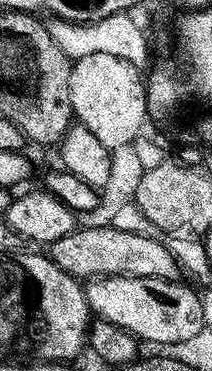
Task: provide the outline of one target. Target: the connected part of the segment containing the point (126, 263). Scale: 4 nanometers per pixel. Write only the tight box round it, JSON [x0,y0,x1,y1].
[48,226,179,281]

